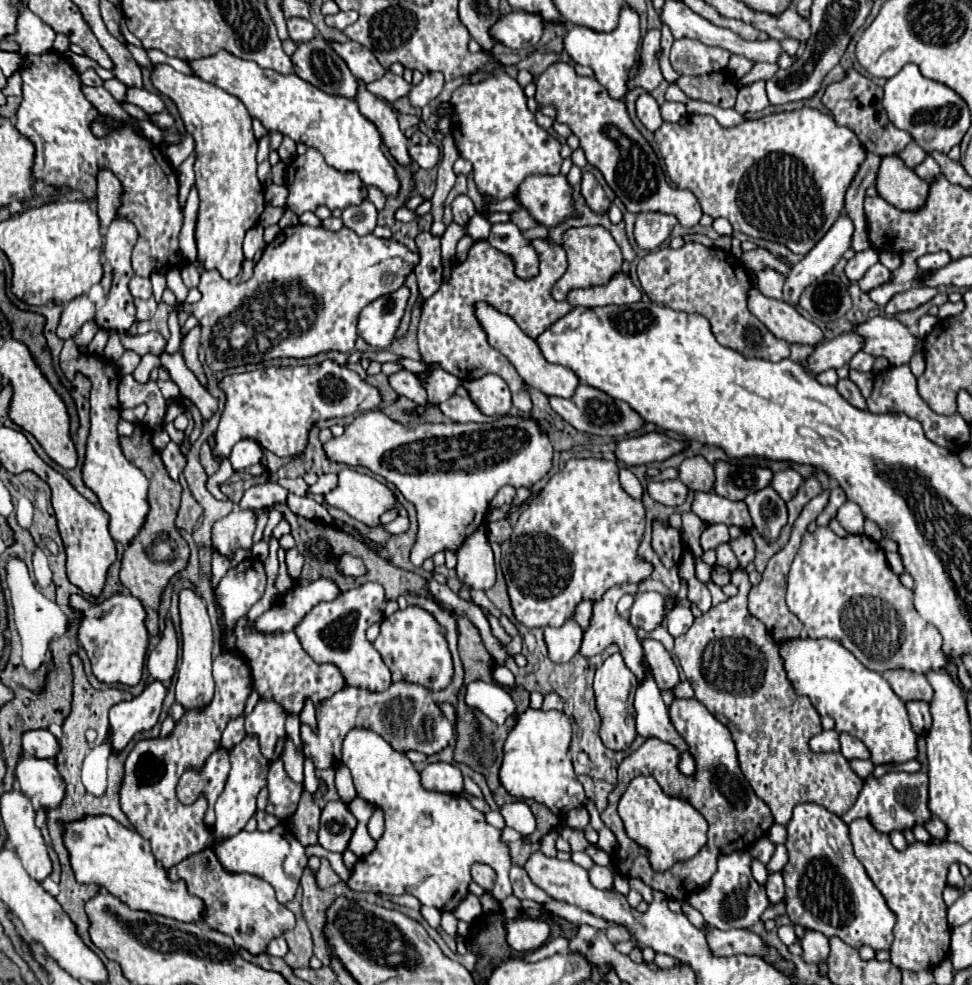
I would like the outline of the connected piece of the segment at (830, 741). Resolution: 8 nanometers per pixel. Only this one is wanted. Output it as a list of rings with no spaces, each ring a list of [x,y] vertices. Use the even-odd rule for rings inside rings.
[[[836,730],[820,732],[818,736],[814,736],[814,738],[810,740],[810,748],[812,748],[814,752],[840,752],[838,732],[836,732]]]

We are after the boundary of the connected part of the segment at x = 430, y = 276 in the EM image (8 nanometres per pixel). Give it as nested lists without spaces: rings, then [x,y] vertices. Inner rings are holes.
[[[420,232],[416,236],[416,246],[418,246],[418,254],[420,254],[420,262],[414,268],[414,274],[418,278],[418,288],[420,288],[420,296],[422,298],[430,298],[442,284],[442,260],[440,260],[440,236],[432,236],[432,232]]]

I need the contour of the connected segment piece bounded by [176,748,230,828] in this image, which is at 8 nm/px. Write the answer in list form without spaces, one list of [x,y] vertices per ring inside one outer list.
[[[218,748],[214,754],[208,756],[202,768],[198,770],[186,770],[178,782],[178,798],[182,804],[194,804],[198,796],[206,796],[208,810],[204,816],[204,822],[212,828],[214,826],[214,802],[224,790],[224,782],[228,778],[230,760],[228,750]]]

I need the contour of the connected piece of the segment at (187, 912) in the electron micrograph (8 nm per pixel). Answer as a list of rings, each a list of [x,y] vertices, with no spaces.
[[[84,816],[74,822],[60,822],[64,846],[70,854],[70,868],[78,882],[104,886],[112,896],[120,898],[134,910],[162,914],[180,922],[198,922],[202,916],[202,900],[188,894],[184,882],[172,882],[166,870],[156,864],[150,842],[136,830],[128,830],[112,816]]]

